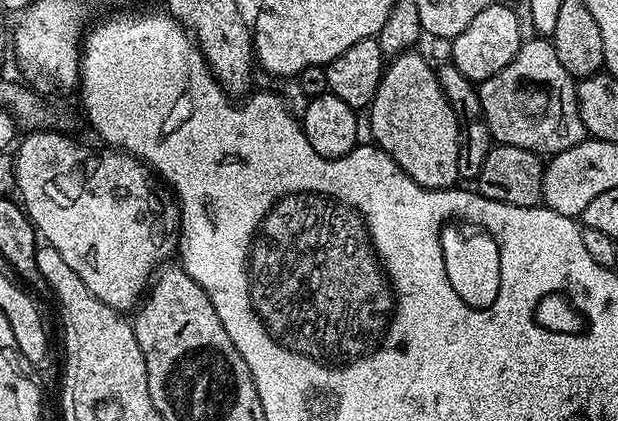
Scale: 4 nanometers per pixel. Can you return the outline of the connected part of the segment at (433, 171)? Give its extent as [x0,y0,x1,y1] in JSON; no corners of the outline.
[370,52,461,190]

